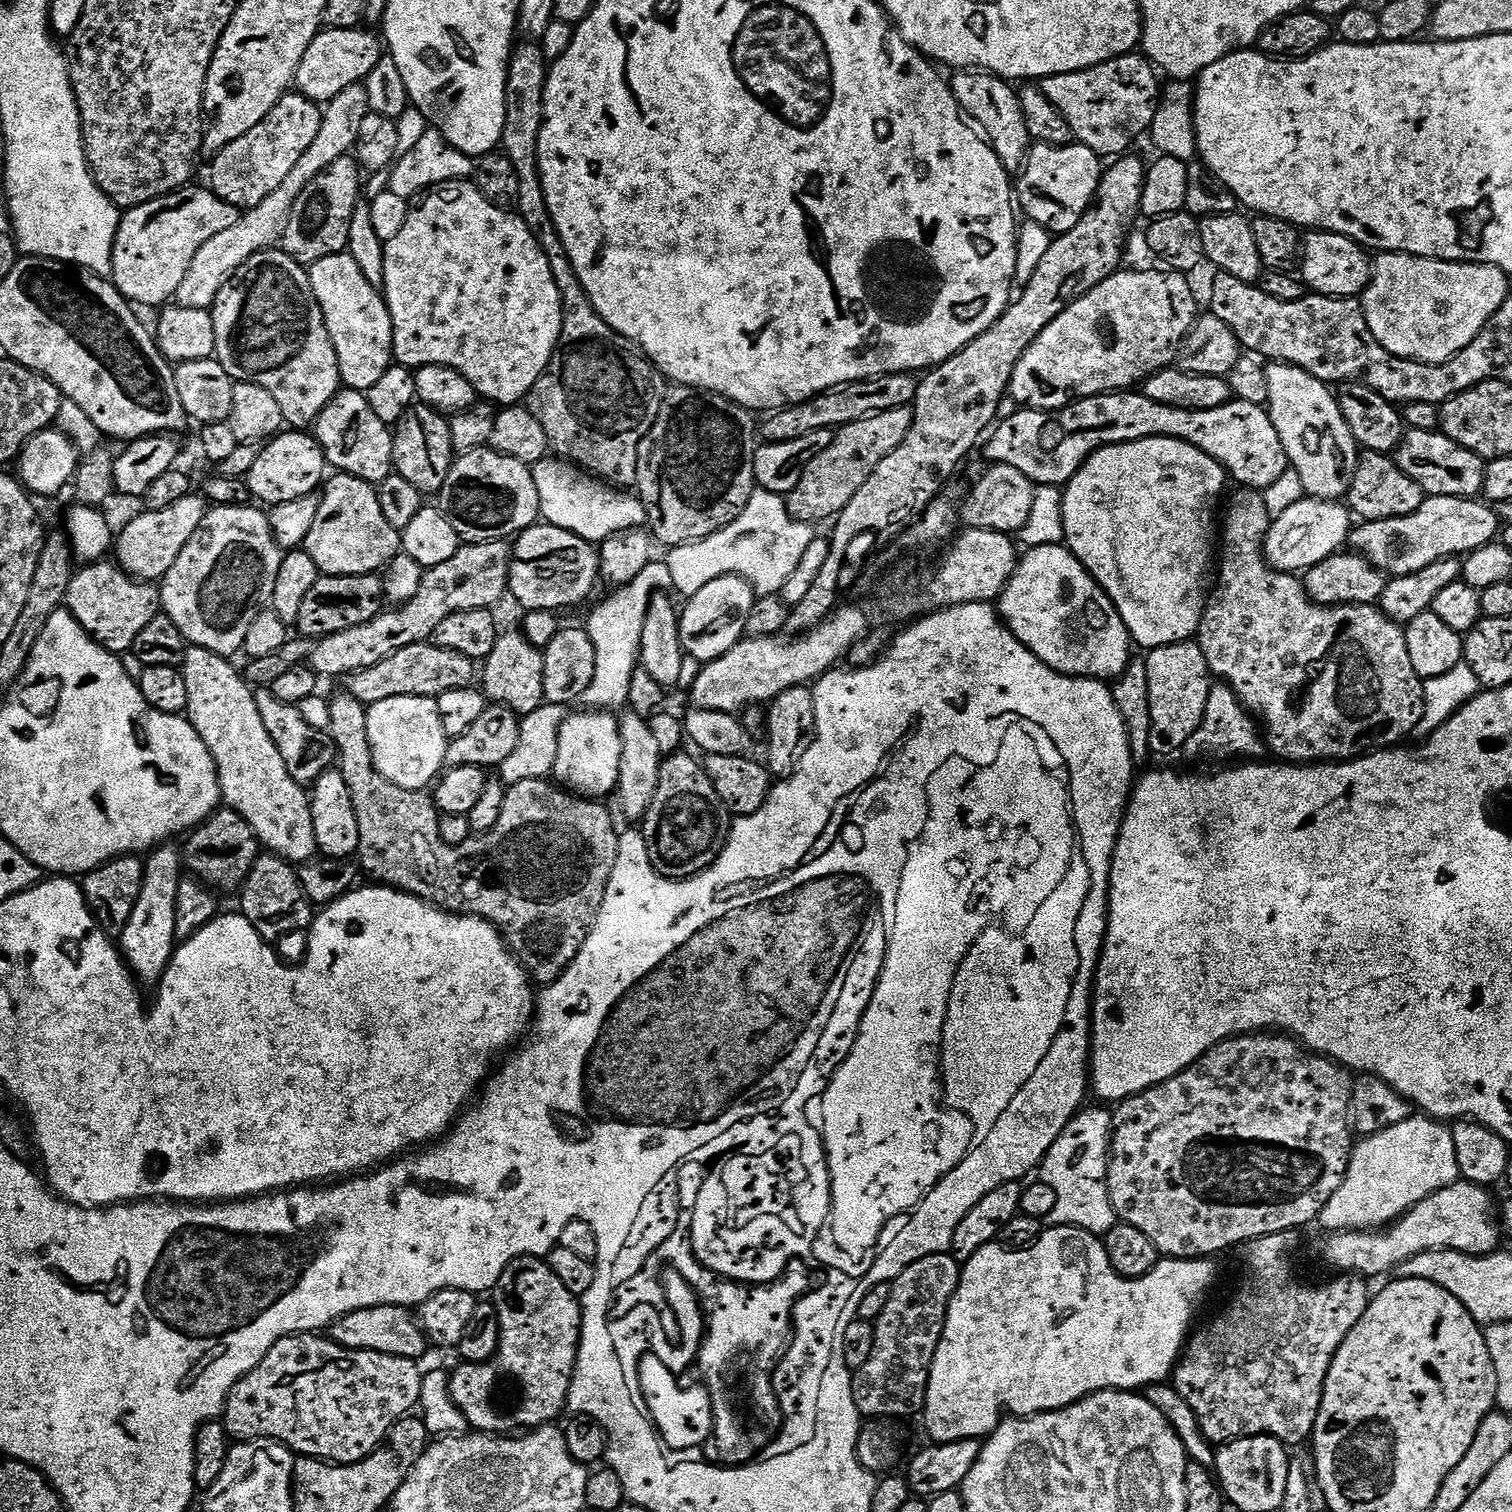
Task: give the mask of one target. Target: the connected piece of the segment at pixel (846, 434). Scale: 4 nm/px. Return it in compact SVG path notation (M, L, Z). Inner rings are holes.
M905 406L873 412L871 416L863 416L858 422L845 424L833 435L830 446L822 450L808 463L802 478L792 492L787 493L786 503L788 512L798 520L817 522L824 519L831 521L840 515L840 511L858 494L862 482L874 474L874 466L886 458L906 438L912 425L912 408Z

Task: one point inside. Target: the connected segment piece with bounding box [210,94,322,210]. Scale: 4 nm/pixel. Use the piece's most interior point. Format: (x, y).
(248, 170)

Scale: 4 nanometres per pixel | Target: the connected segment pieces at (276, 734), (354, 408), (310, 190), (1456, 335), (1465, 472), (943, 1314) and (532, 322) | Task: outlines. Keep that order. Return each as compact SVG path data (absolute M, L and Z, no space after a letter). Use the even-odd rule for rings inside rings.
M260 686L254 692L258 714L262 714L262 726L266 726L266 734L274 738L274 746L282 754L282 762L290 770L290 774L302 786L315 784L322 773L329 771L334 764L334 745L329 733L322 729L315 729L302 718L295 703L288 703L275 696L271 687Z
M351 390L337 392L314 425L314 435L320 441L325 461L331 467L333 464L337 473L357 476L373 486L393 475L392 433L393 429L370 410L367 395Z
M349 154L331 164L294 202L288 225L282 237L283 251L289 252L305 266L317 264L327 256L339 256L347 249L350 238L350 218L354 218L356 205L361 203L360 176L362 169L355 157Z
M1382 252L1375 257L1372 265L1372 280L1362 293L1362 307L1366 322L1370 326L1370 334L1374 334L1377 342L1390 354L1401 356L1404 360L1418 360L1421 364L1444 364L1453 356L1457 356L1466 346L1470 346L1470 342L1474 342L1474 338L1478 338L1478 334L1484 329L1486 322L1490 322L1490 318L1502 306L1502 302L1506 302L1506 298L1510 294L1508 284L1510 284L1510 277L1498 266L1460 264L1457 260L1435 260L1425 256L1411 256L1405 252Z
M1408 428L1394 451L1396 465L1418 486L1424 488L1428 496L1467 496L1476 498L1484 491L1485 457L1474 450L1454 442L1449 436L1437 430Z
M935 1252L926 1258L918 1258L918 1262L906 1266L906 1270L902 1270L902 1274L891 1281L890 1302L886 1302L886 1310L882 1310L882 1314L874 1322L874 1350L870 1350L870 1358L866 1358L866 1362L862 1362L862 1366L852 1373L852 1393L861 1417L884 1418L880 1416L912 1416L915 1412L916 1415L923 1413L934 1354L944 1333L948 1307L958 1290L961 1267L961 1261L955 1255Z
M447 180L444 184L437 184L420 202L417 208L415 205L409 211L402 230L398 230L398 234L394 234L394 238L390 238L384 245L386 270L382 295L388 303L388 313L392 319L392 354L395 363L413 370L431 364L450 366L472 383L477 397L500 406L519 405L546 370L562 334L562 298L550 270L548 255L544 253L542 246L536 241L536 234L530 230L530 226L526 226L522 217L515 211L503 212L499 203L489 200L475 183L468 180Z

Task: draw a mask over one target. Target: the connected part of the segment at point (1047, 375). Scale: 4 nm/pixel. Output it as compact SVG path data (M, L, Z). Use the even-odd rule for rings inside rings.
M1118 270L1098 286L1080 296L1022 354L1012 375L1010 396L1028 410L1055 410L1086 396L1119 392L1143 385L1158 370L1177 363L1180 346L1198 319L1196 296L1188 285L1189 277L1171 270L1124 272Z

